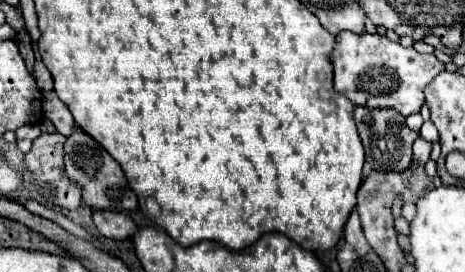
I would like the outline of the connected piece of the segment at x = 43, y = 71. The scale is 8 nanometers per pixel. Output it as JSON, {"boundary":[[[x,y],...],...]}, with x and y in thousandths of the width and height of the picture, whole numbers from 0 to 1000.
{"boundary":[[[88,221],[75,224],[71,279],[86,331],[90,331],[92,338],[114,331],[112,279]]]}

